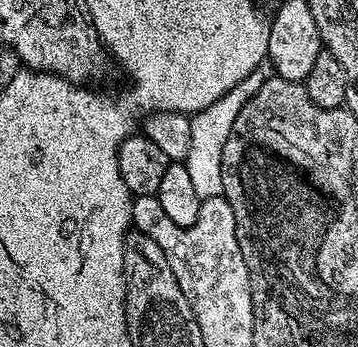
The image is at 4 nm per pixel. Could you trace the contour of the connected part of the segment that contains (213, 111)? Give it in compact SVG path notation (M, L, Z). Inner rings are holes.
M266 66L256 67L235 88L229 90L217 102L213 102L201 111L196 112L191 118L192 147L184 164L188 170L191 182L194 183L195 193L203 201L206 199L220 198L224 194L222 157L223 148L227 145L227 139L231 135L231 128L239 115L240 109L250 97L259 91L260 86L271 78L270 70Z

